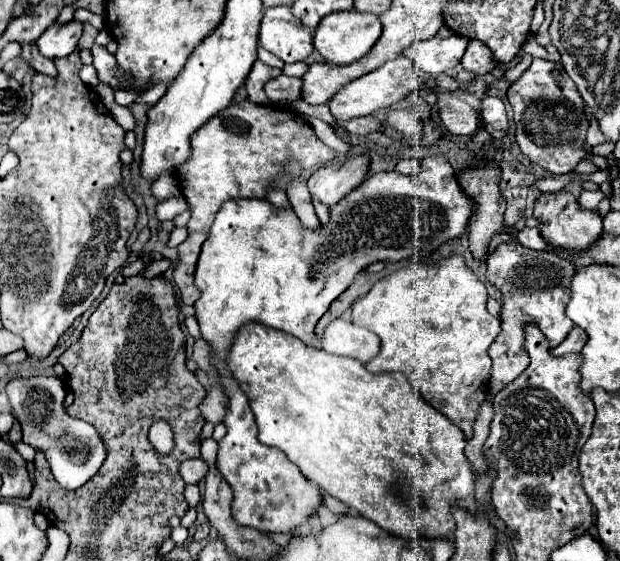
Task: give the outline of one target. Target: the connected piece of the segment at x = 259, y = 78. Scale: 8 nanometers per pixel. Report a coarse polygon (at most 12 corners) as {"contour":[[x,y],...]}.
{"contour":[[257,59],[244,84],[249,99],[269,104],[264,85],[283,72]]}

